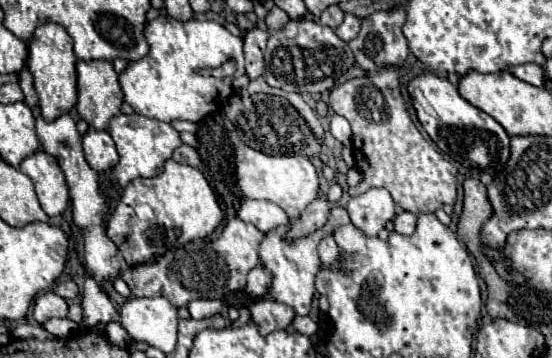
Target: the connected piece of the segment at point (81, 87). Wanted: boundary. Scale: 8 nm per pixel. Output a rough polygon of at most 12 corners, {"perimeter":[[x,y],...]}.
{"perimeter":[[78,61],[78,113],[108,129],[124,101],[110,61]]}

